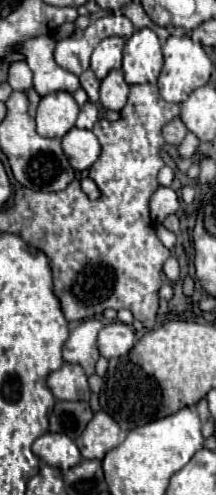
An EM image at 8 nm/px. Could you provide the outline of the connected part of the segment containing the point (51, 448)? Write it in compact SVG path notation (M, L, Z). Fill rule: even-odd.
M46 433L46 435L38 437L34 441L32 451L40 461L44 461L52 467L58 467L62 471L78 465L78 461L80 461L80 451L78 451L76 443L62 433Z

